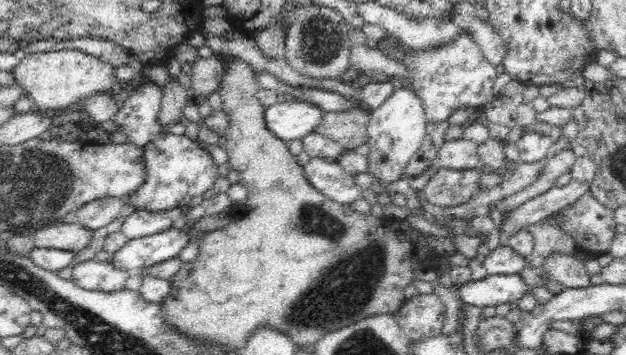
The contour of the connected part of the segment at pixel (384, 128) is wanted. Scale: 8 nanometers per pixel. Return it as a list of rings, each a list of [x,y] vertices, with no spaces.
[[[408,86],[396,89],[380,107],[369,111],[367,141],[364,152],[368,157],[370,174],[380,183],[394,183],[403,178],[410,159],[417,153],[424,139],[427,119],[418,95]]]

